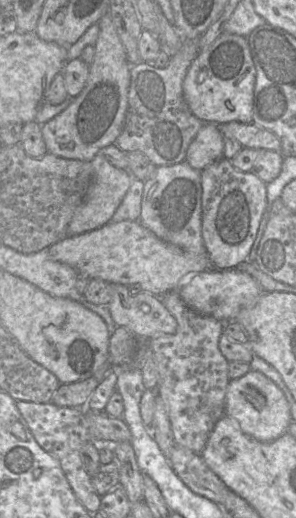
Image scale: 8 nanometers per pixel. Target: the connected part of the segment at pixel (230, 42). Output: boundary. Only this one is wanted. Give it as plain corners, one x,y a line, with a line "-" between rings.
223,32
211,45
199,51
183,80
184,99
194,116
203,123
222,125
232,121
253,122
255,66
246,37

